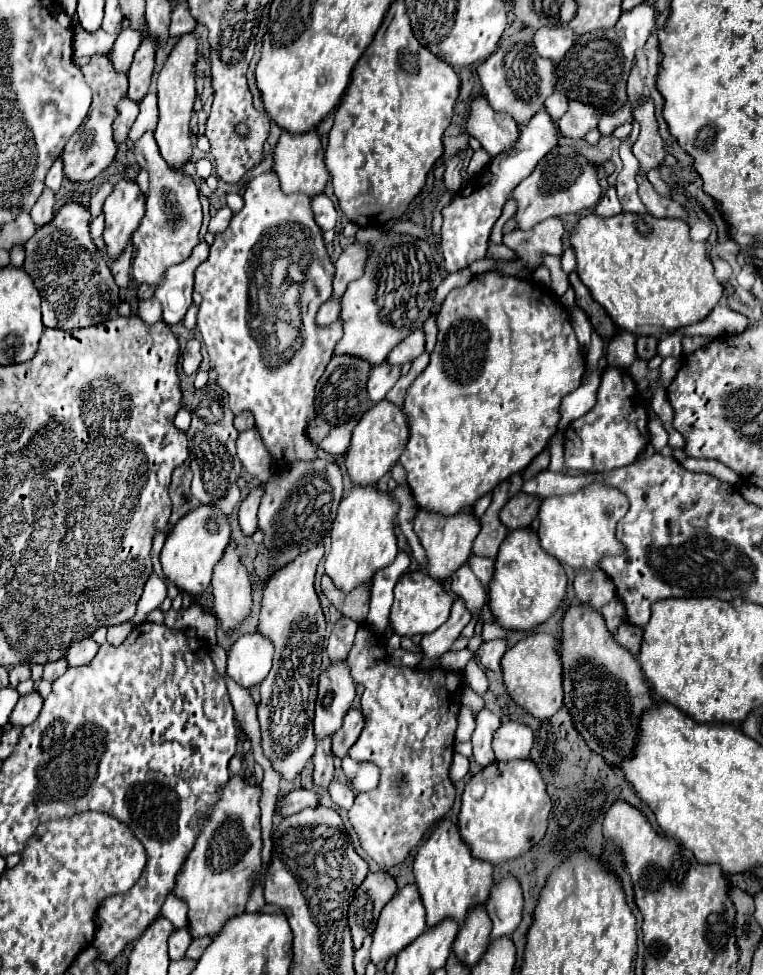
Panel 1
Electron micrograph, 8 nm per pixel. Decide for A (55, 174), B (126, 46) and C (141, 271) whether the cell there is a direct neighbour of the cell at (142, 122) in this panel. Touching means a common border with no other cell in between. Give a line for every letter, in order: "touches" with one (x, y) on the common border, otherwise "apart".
A: apart
B: apart
C: touches (143, 132)

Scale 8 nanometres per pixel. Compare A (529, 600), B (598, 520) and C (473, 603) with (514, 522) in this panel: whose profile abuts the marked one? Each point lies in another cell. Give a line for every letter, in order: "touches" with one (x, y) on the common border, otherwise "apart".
A: touches (519, 528)
B: touches (538, 509)
C: apart

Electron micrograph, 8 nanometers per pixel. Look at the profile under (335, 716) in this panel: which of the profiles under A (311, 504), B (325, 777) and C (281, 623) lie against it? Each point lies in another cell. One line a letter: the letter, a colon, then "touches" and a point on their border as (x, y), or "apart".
A: apart
B: touches (323, 738)
C: touches (314, 706)

